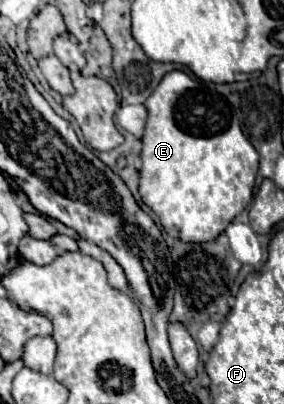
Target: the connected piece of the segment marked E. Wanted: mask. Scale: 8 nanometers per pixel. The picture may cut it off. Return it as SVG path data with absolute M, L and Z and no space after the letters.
M184 70L168 72L144 104L148 108L148 122L142 136L140 196L170 236L184 242L210 242L250 204L260 156L242 134L228 100Z

